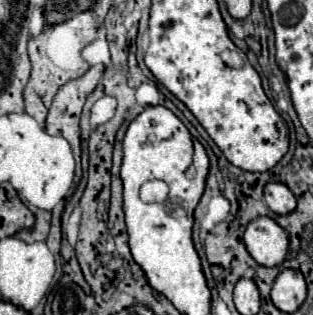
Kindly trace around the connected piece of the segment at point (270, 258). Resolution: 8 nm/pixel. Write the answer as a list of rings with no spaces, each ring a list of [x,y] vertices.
[[[267,216],[251,220],[245,230],[245,246],[261,266],[277,266],[287,254],[287,232]]]

